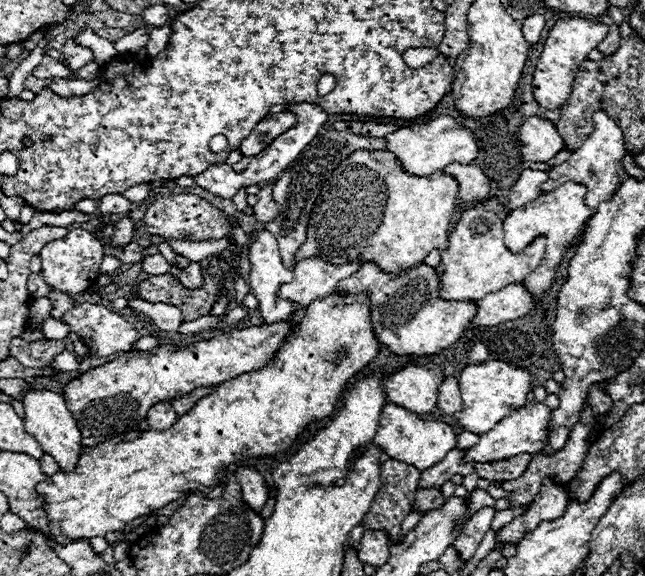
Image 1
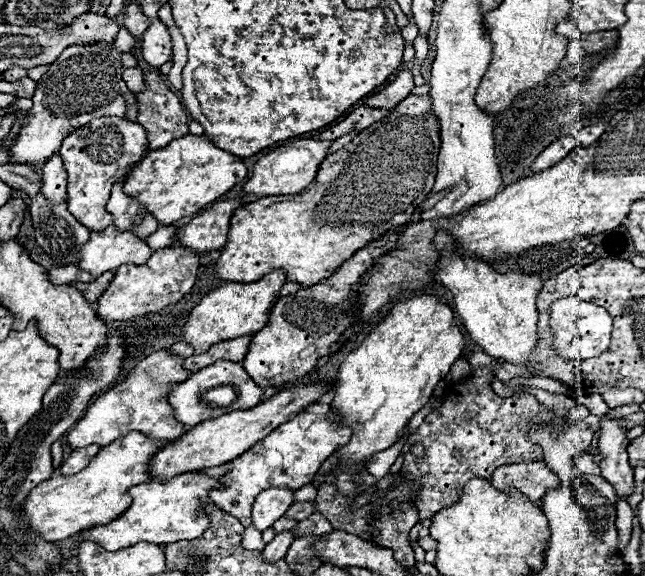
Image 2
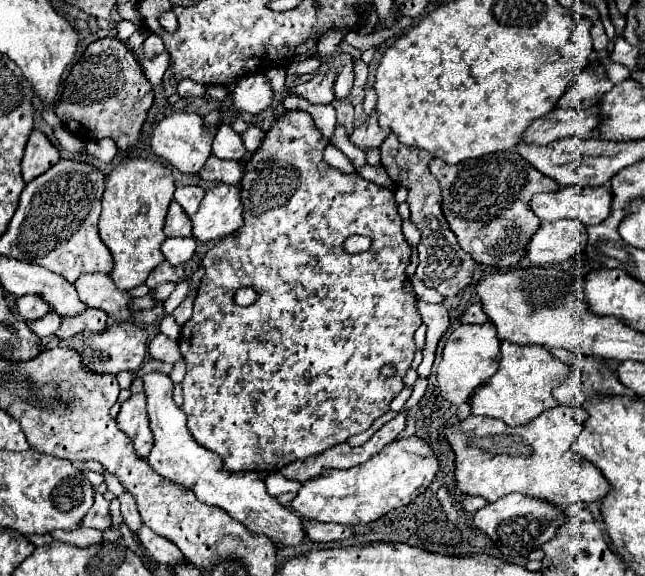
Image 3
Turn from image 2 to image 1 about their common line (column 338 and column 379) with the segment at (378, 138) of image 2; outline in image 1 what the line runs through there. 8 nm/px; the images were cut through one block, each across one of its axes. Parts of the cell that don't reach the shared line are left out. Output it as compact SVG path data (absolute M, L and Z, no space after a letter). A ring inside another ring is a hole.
M356 150L352 152L346 160L340 162L340 166L336 168L336 172L330 174L330 178L324 182L322 190L320 190L320 196L316 200L316 206L310 214L310 220L308 220L308 232L306 232L306 242L298 248L296 252L296 262L302 260L304 256L320 256L322 260L328 260L332 264L346 264L348 260L356 260L356 258L362 258L366 262L376 262L380 264L380 268L384 268L384 272L400 272L400 270L406 270L406 268L412 268L414 264L420 264L430 250L438 248L438 250L446 250L448 248L448 230L450 230L450 216L452 216L452 210L454 210L454 204L456 204L456 194L458 194L458 182L454 180L454 176L448 176L444 172L436 172L436 174L430 174L430 176L410 176L404 172L400 160L394 156L394 152L390 150Z

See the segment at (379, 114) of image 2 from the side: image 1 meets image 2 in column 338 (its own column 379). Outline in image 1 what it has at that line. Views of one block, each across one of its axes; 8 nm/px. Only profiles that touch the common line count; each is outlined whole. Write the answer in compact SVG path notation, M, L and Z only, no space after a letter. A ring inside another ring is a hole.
M334 122L334 130L338 132L352 132L358 136L374 136L382 138L390 132L396 132L400 126L398 124L376 124L376 122Z

